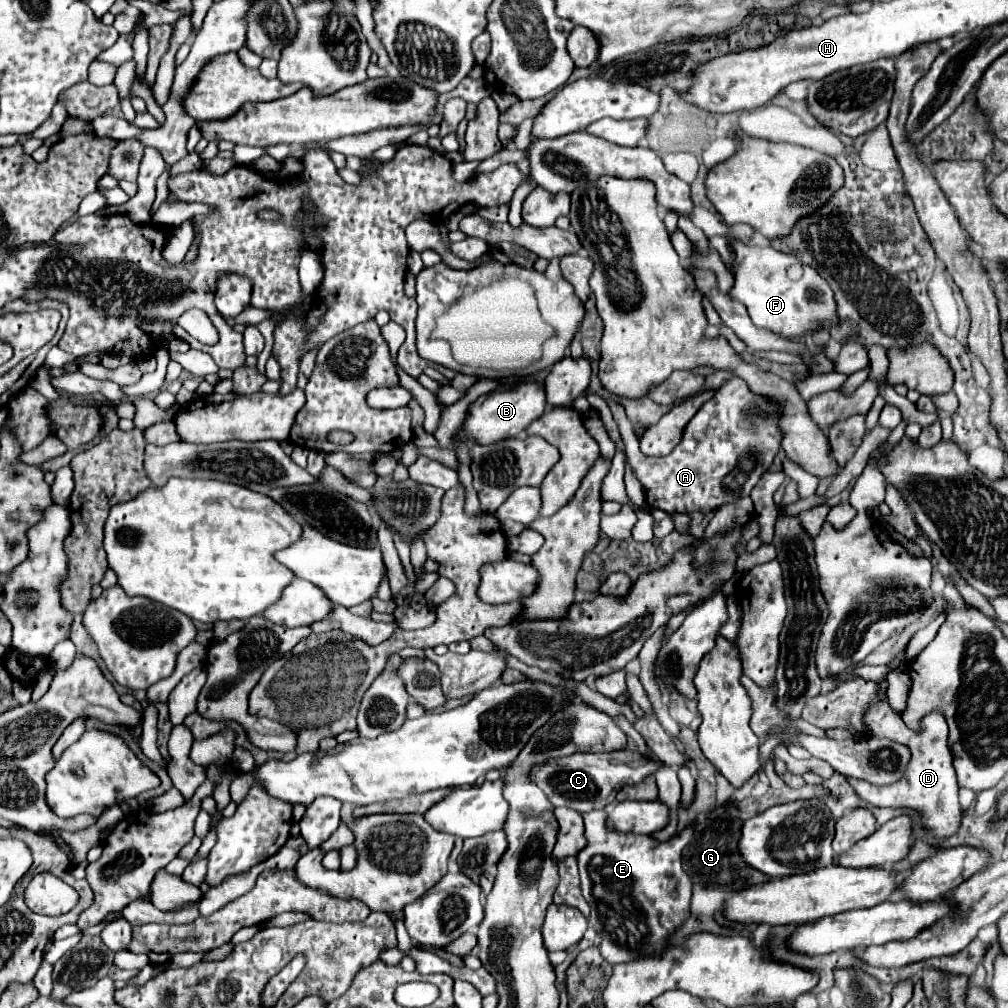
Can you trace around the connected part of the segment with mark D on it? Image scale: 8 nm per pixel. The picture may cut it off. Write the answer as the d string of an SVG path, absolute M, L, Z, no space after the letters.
M887 680L877 682L879 686L879 702L873 702L865 716L865 728L869 734L877 734L879 730L889 730L889 740L895 740L911 750L911 760L905 768L905 774L899 782L893 782L891 786L875 786L871 782L863 782L859 778L847 778L855 794L869 802L871 806L891 806L891 808L913 808L923 812L923 824L933 832L937 838L947 838L957 832L961 824L963 808L957 800L957 776L953 768L953 756L947 746L947 722L939 710L933 710L931 714L925 714L919 722L919 732L905 726L901 720L901 714L893 710L887 702Z

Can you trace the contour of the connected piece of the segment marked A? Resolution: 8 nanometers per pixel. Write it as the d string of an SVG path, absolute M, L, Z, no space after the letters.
M727 380L689 420L675 450L663 458L651 458L639 450L635 428L625 416L623 404L615 400L607 400L607 404L617 422L621 440L625 440L627 462L647 494L647 506L661 508L669 514L713 512L723 504L749 496L781 452L781 404L773 398L753 394L743 380Z

